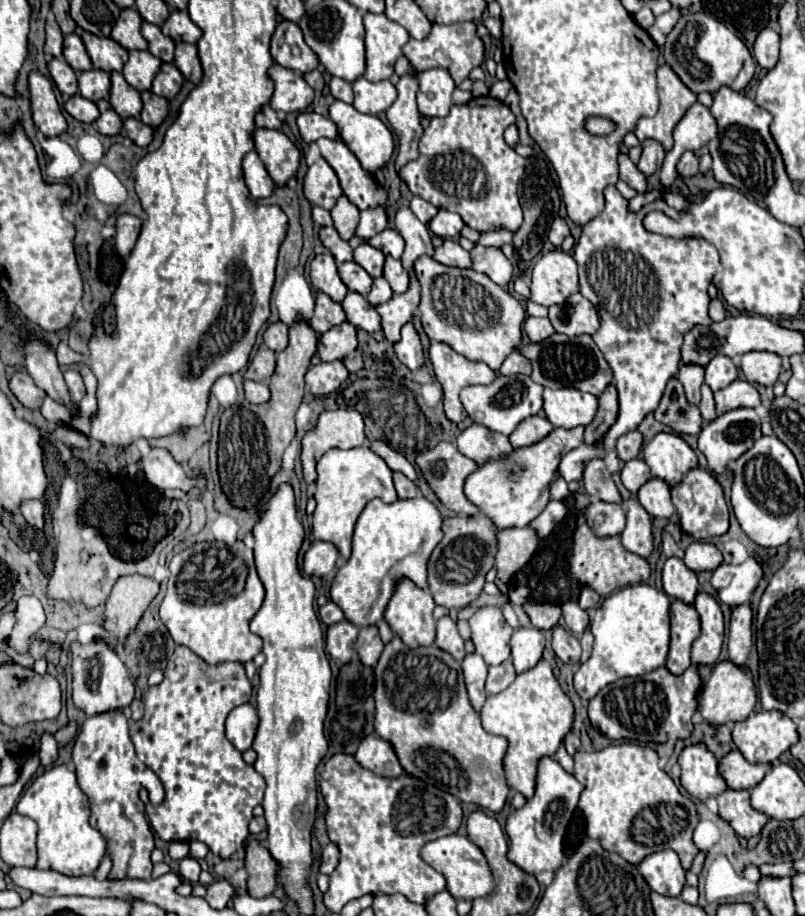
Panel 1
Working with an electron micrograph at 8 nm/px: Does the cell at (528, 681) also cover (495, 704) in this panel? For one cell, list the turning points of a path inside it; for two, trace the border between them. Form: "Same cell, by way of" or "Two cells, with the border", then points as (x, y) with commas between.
Same cell, by way of (516, 699)

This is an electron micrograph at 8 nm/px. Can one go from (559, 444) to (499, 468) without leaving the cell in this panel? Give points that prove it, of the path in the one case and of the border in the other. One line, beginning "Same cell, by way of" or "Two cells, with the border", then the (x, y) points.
Same cell, by way of (556, 450)

